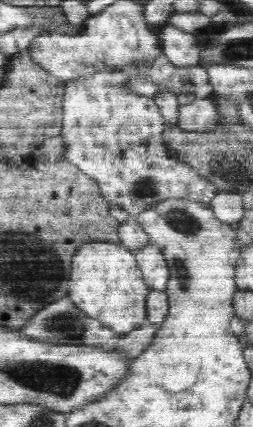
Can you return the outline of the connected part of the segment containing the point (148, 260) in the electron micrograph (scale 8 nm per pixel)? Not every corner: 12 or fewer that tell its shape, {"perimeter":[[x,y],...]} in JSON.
{"perimeter":[[150,243],[134,250],[144,281],[165,291],[170,270],[161,250]]}

